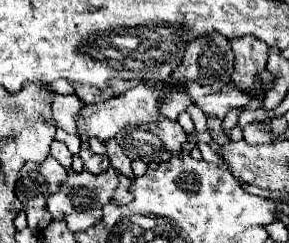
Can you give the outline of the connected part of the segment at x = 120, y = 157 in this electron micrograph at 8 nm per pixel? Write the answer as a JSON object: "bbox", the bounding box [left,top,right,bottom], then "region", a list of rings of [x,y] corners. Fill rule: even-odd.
{"bbox":[108,141,136,181],"region":[[[108,141],[108,157],[110,157],[110,163],[122,173],[126,175],[130,181],[136,179],[134,171],[132,171],[132,159],[122,151],[122,147],[116,143],[116,141]]]}

